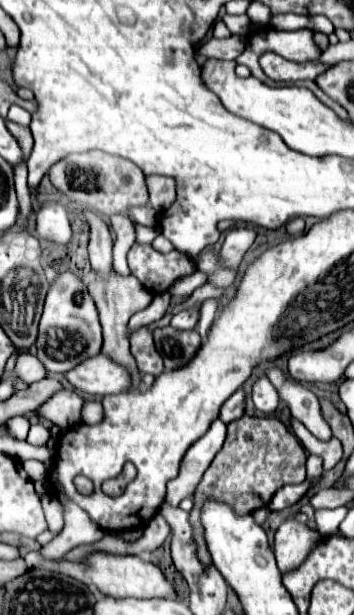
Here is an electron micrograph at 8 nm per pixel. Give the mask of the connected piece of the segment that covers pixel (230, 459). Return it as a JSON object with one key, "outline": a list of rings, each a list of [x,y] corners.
{"outline":[[[243,416],[227,424],[227,440],[221,452],[215,456],[205,476],[201,478],[195,492],[195,506],[191,510],[191,524],[195,528],[195,538],[199,544],[199,558],[205,564],[211,564],[211,556],[203,542],[203,528],[199,524],[203,498],[215,498],[233,506],[235,514],[245,516],[269,504],[271,496],[283,484],[299,484],[305,478],[305,460],[307,454],[301,442],[281,424],[263,424],[261,416]]]}

